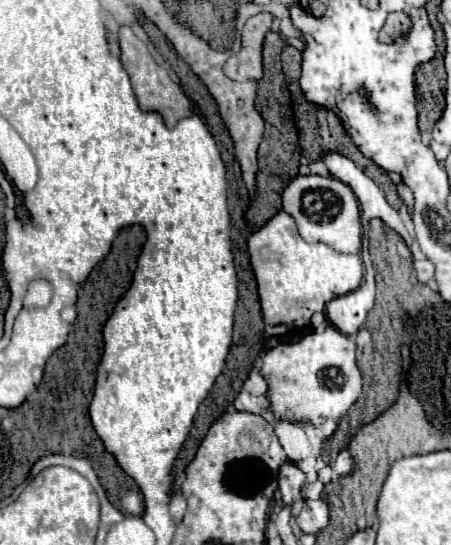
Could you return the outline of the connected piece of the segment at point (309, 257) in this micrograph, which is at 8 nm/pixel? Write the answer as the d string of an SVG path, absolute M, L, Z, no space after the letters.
M279 211L271 221L255 231L247 243L259 287L265 333L269 335L285 335L293 329L307 327L313 313L323 311L331 299L355 291L363 281L360 255L343 255L323 243L309 245L301 239L295 219L285 211Z

